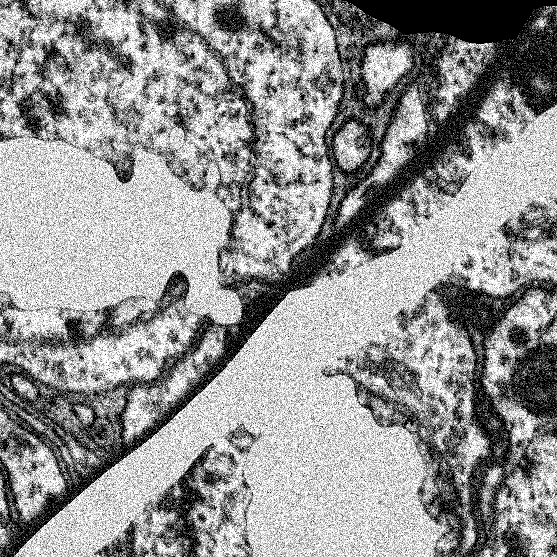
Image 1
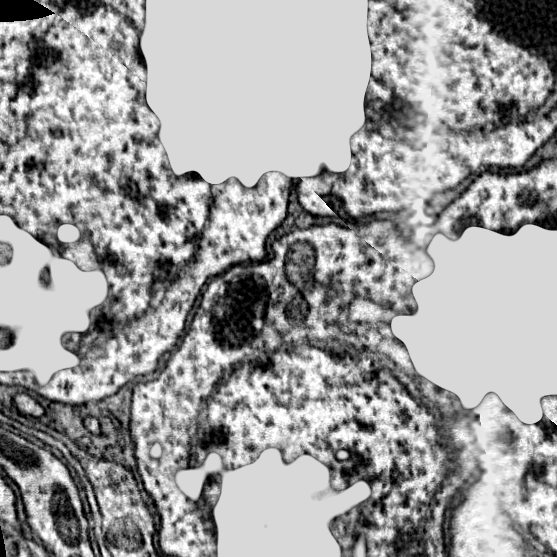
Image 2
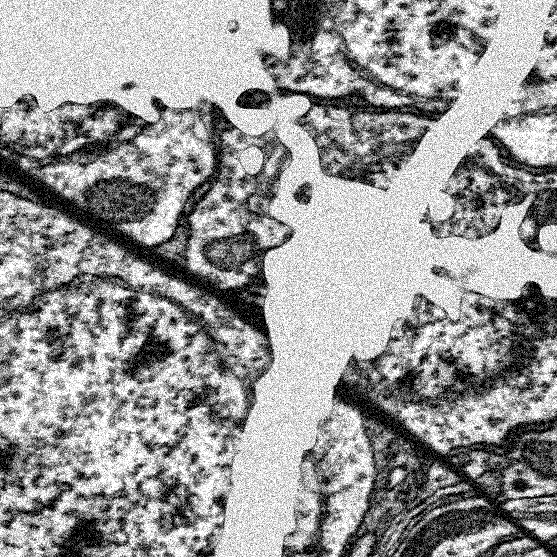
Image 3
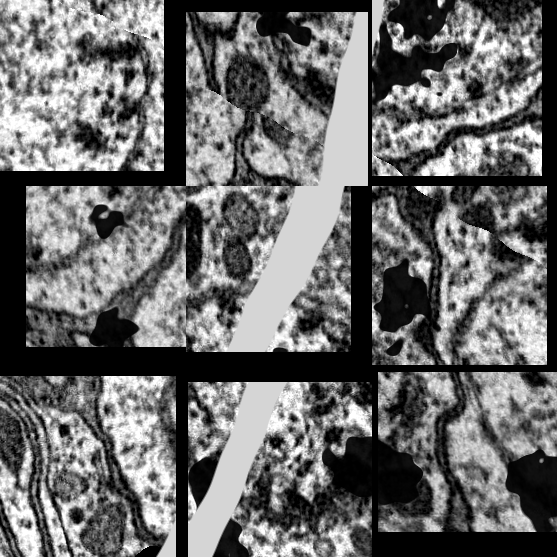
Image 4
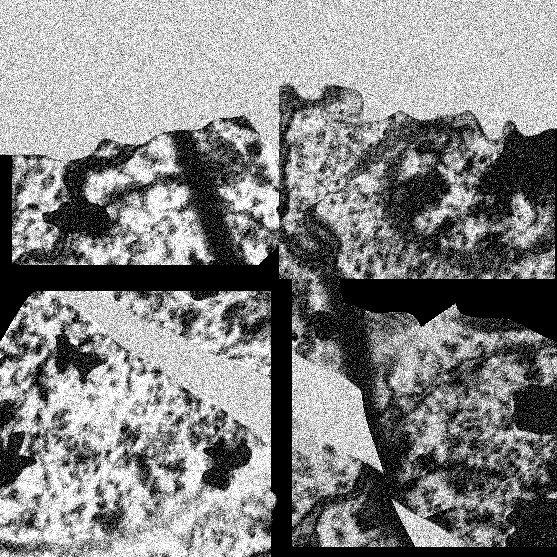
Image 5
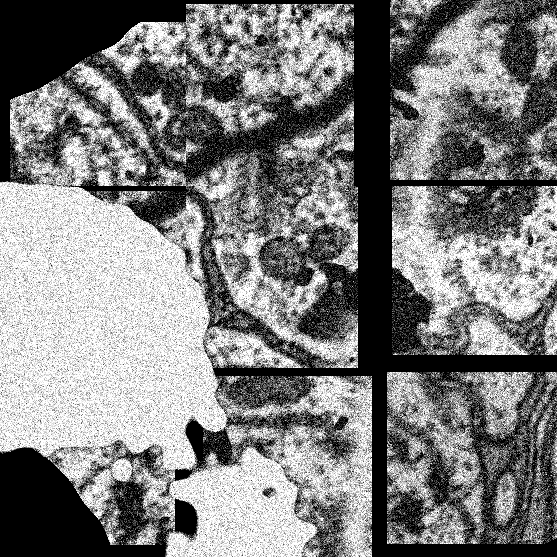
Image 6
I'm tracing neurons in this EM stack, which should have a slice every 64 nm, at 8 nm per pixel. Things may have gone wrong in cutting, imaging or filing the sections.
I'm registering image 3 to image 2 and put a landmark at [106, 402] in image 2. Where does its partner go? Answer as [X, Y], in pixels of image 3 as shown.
[381, 459]

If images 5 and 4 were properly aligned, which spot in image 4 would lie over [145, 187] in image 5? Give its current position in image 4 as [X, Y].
[466, 312]

